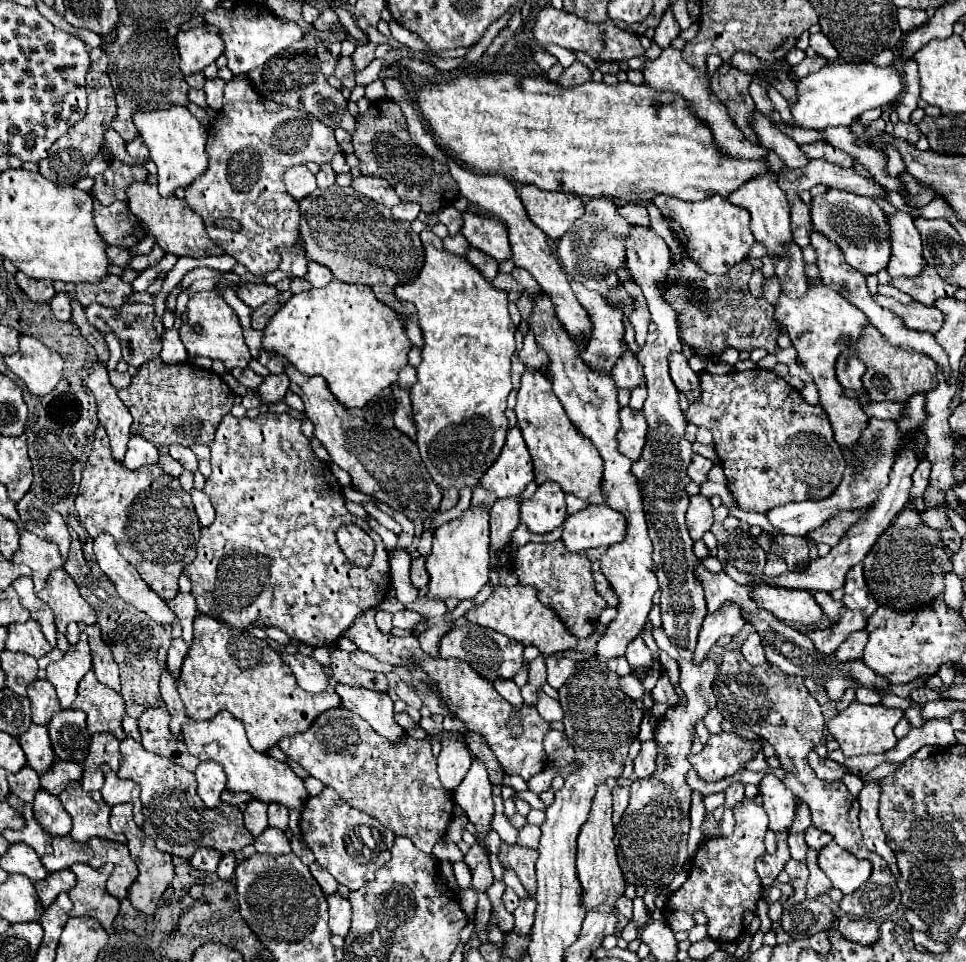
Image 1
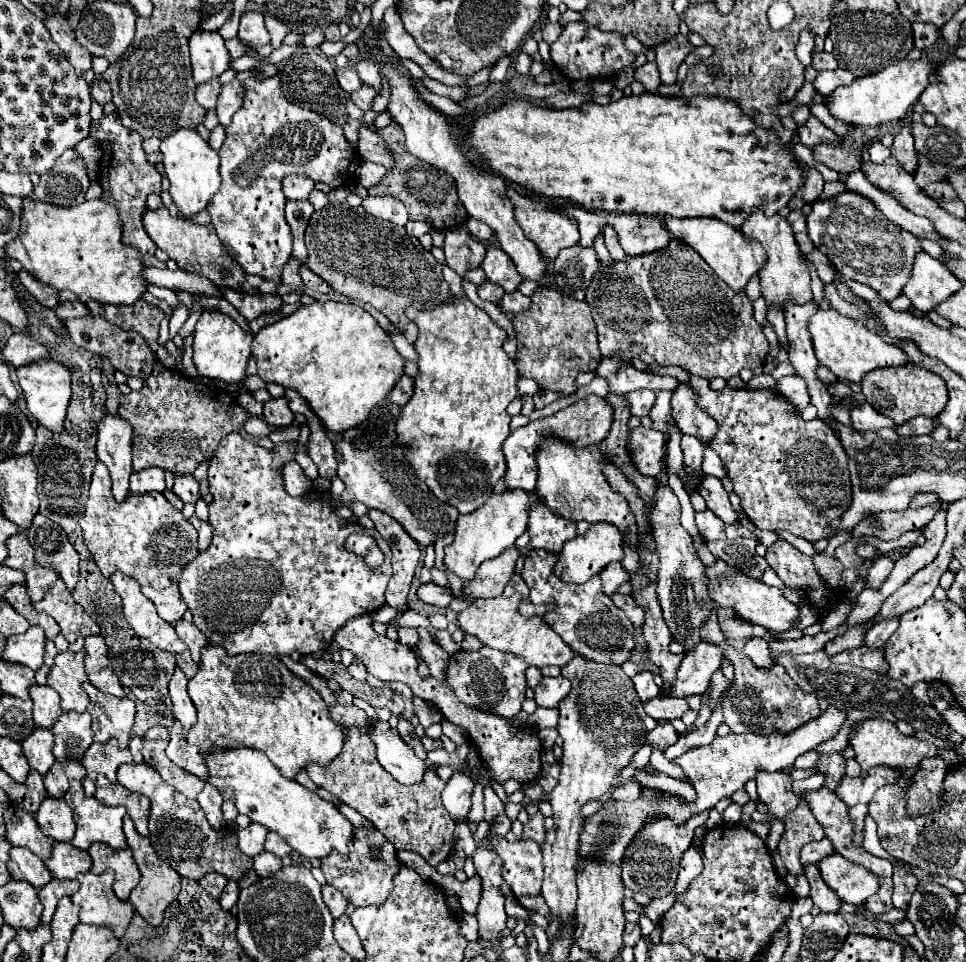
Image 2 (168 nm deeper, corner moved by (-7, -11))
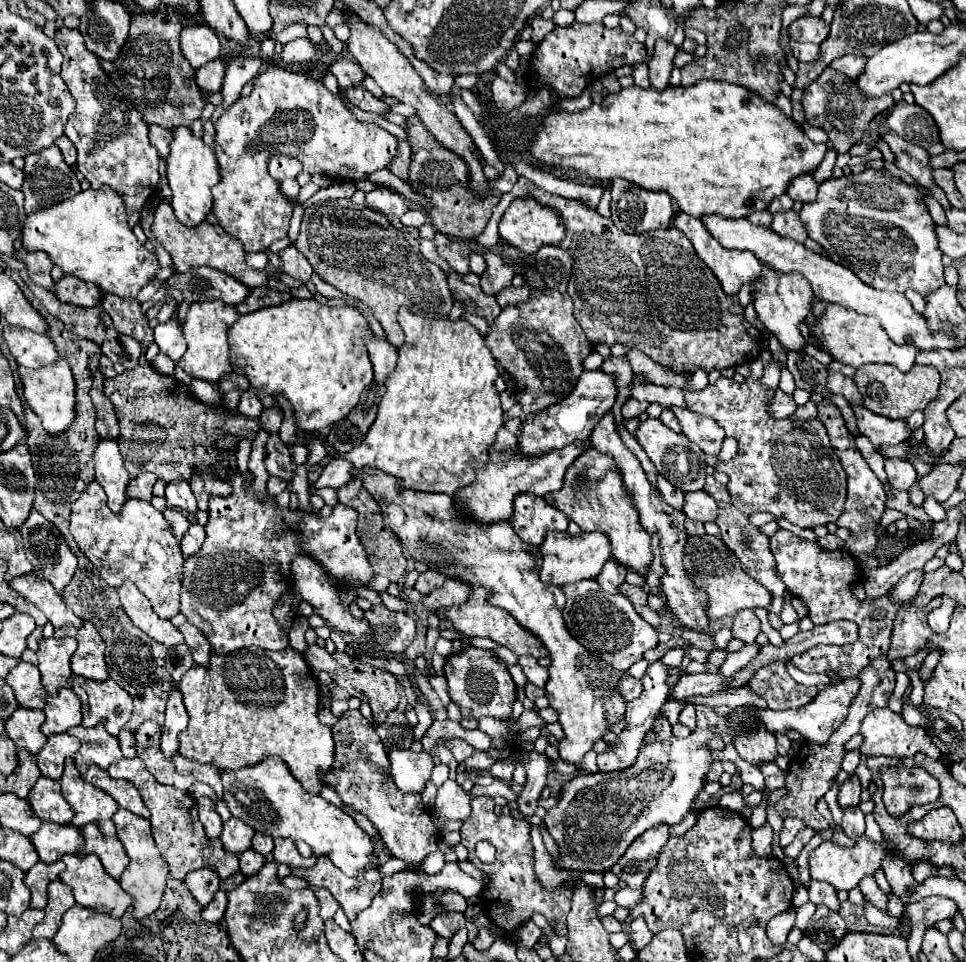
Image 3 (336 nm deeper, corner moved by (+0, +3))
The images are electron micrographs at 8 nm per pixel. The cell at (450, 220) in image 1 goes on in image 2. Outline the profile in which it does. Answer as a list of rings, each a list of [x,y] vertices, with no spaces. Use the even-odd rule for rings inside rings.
[[[456,226],[446,232],[446,246],[444,246],[446,264],[456,274],[462,276],[472,268],[478,268],[484,258],[484,252],[486,252],[484,244],[472,238],[464,226]]]

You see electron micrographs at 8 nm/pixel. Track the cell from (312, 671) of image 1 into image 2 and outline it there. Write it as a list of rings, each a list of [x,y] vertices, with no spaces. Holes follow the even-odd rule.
[[[336,702],[334,706],[328,706],[328,712],[332,714],[332,720],[342,722],[344,728],[356,726],[356,728],[364,730],[368,726],[368,716],[364,714],[364,710],[360,710],[354,704],[340,704],[340,702]]]

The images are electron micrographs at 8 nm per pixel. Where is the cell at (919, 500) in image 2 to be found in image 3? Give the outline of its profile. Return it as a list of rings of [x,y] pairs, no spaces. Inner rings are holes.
[[[885,460],[887,480],[897,490],[909,490],[917,478],[915,468],[907,460]]]

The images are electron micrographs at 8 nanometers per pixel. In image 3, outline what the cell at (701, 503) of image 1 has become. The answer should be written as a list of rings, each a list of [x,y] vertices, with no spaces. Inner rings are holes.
[[[703,490],[687,492],[685,502],[683,502],[683,512],[691,520],[711,522],[717,518],[717,502]]]

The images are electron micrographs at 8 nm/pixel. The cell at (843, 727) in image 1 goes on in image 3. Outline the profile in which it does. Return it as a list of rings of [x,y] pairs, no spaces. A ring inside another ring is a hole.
[[[881,708],[881,710],[873,710],[865,716],[863,724],[861,724],[861,734],[863,734],[863,744],[861,744],[861,754],[865,756],[897,756],[897,758],[905,758],[905,756],[913,756],[917,752],[927,754],[929,758],[941,758],[941,750],[929,740],[925,728],[917,728],[917,726],[909,726],[901,714],[891,712],[889,708]]]

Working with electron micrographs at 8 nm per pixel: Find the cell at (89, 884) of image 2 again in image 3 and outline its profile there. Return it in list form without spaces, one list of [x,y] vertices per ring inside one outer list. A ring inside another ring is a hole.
[[[65,854],[61,858],[65,862],[65,870],[61,872],[61,880],[65,884],[69,884],[73,888],[73,896],[75,896],[75,902],[85,906],[85,908],[91,908],[91,910],[97,910],[97,912],[105,912],[105,914],[111,914],[113,918],[121,918],[125,914],[125,910],[131,906],[131,896],[119,886],[117,880],[113,880],[103,868],[101,868],[101,860],[93,854],[89,856],[69,856]]]

